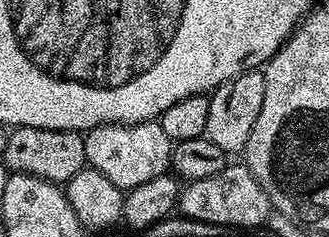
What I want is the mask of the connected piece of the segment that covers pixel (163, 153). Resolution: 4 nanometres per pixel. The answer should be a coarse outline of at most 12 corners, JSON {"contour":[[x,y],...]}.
{"contour":[[158,120],[84,134],[86,166],[124,192],[170,170]]}

